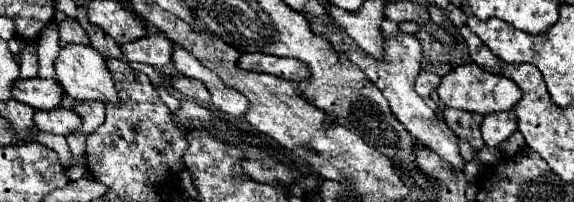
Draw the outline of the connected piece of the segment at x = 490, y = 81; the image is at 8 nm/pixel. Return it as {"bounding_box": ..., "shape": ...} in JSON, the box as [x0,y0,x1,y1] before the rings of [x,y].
{"bounding_box":[437,64,521,116],"shape":[[[465,64],[465,66],[453,68],[447,76],[443,76],[443,82],[437,88],[437,94],[447,108],[465,110],[481,116],[489,116],[495,112],[509,112],[521,100],[521,88],[513,80],[485,72],[477,64]]]}

